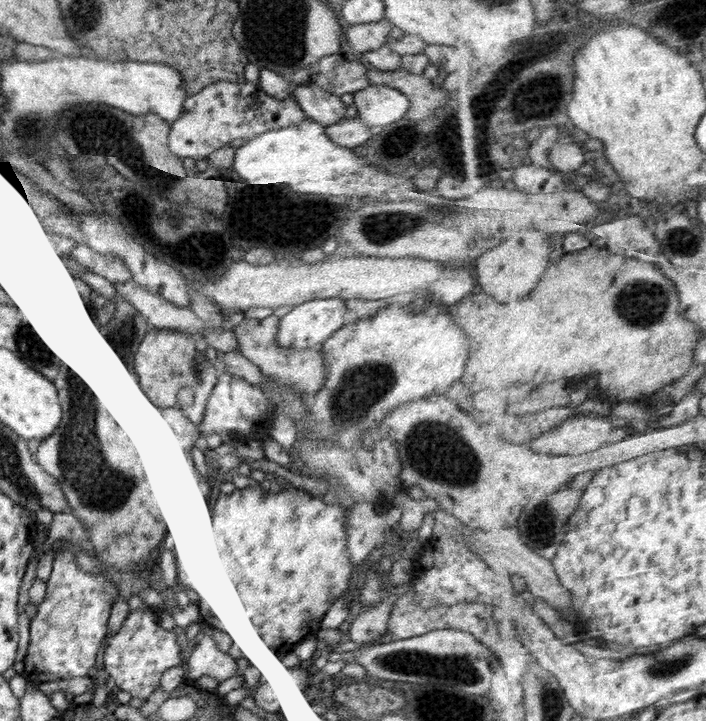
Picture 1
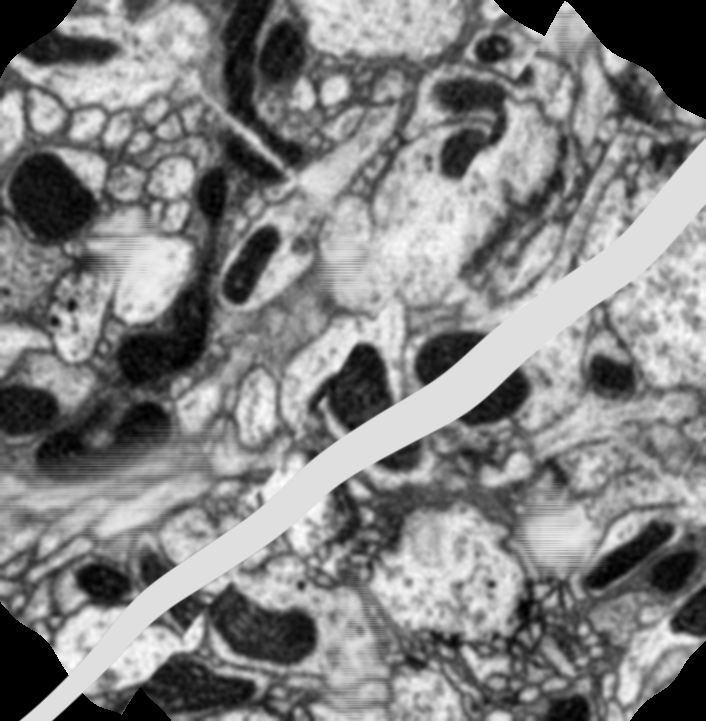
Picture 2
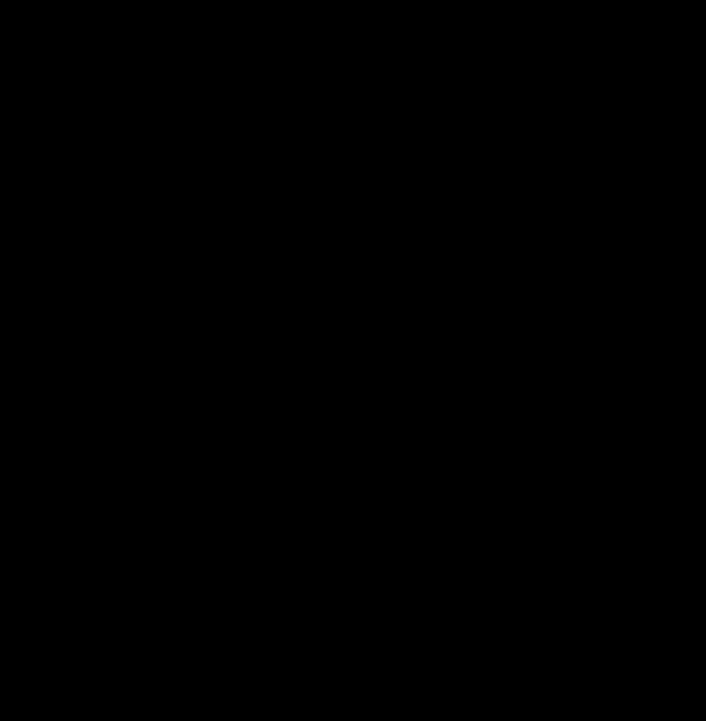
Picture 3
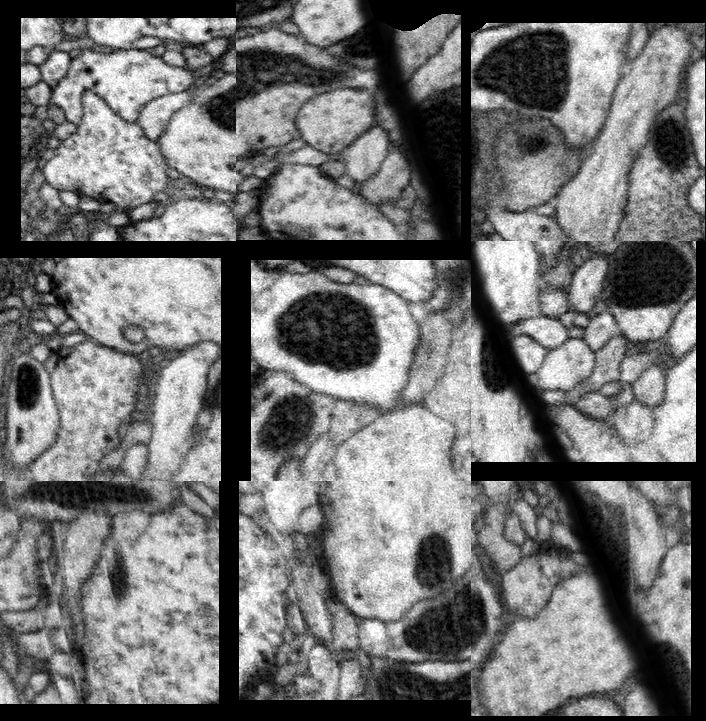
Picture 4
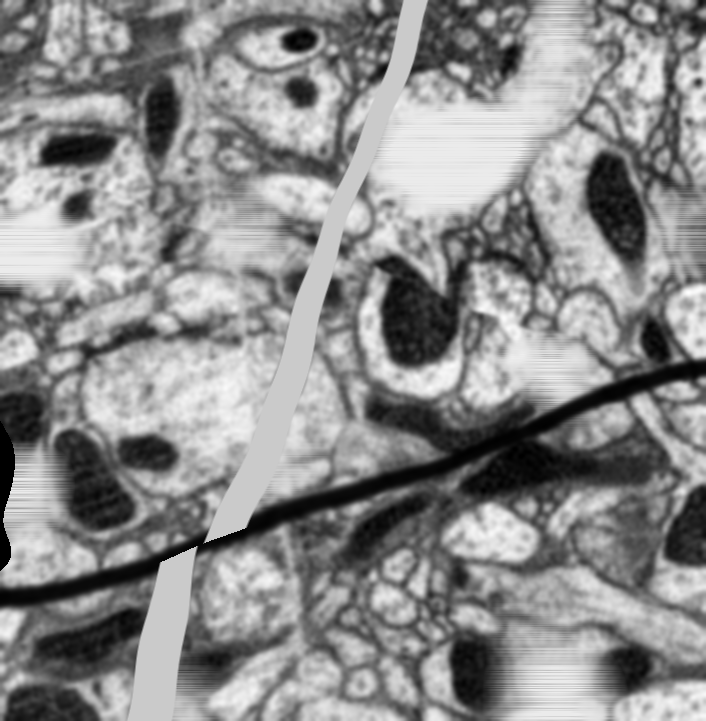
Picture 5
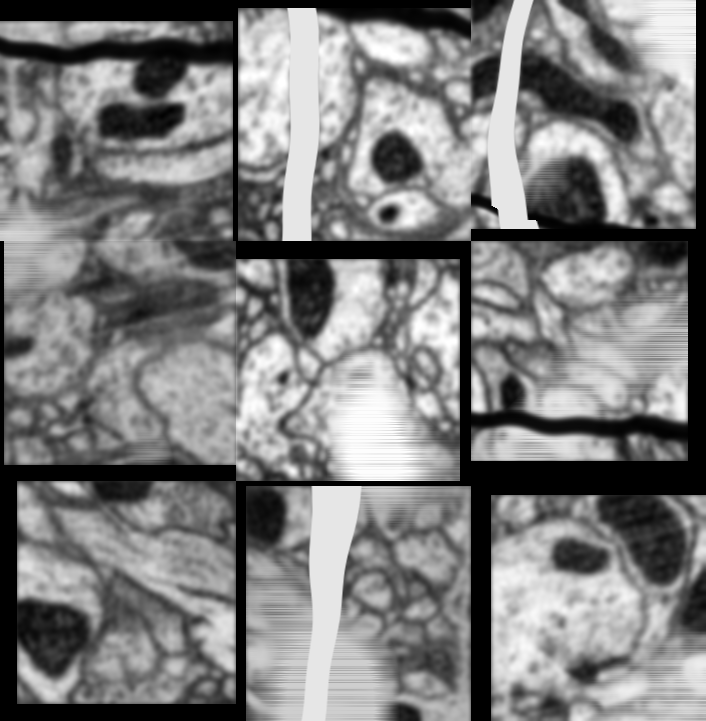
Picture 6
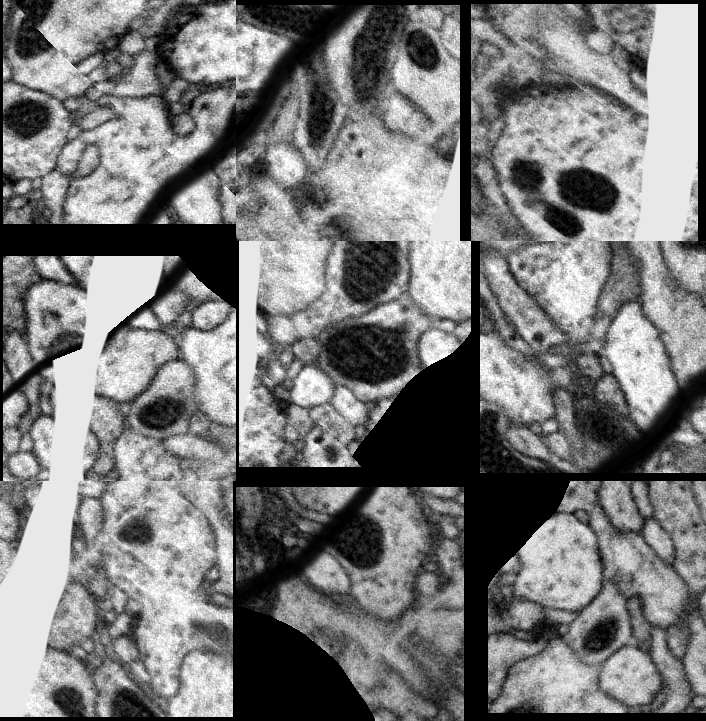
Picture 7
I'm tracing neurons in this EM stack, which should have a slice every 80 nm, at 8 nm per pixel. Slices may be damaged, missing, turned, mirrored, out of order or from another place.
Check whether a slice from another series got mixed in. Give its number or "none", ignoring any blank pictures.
none

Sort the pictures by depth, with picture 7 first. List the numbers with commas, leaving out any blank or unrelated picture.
7, 6, 5, 4, 2, 1

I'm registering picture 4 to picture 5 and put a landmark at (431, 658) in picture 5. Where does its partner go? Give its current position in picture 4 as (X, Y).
(630, 327)

